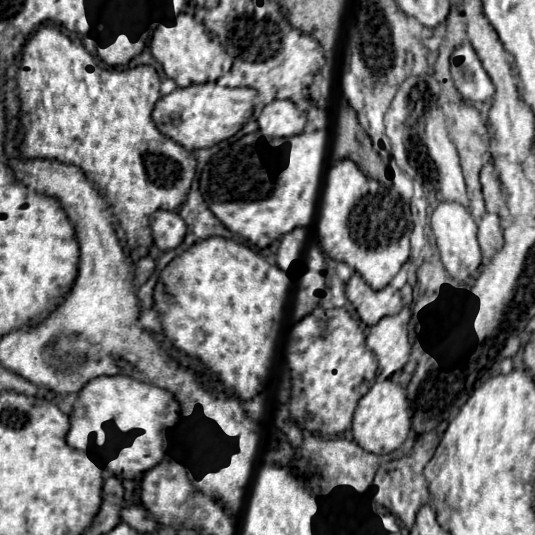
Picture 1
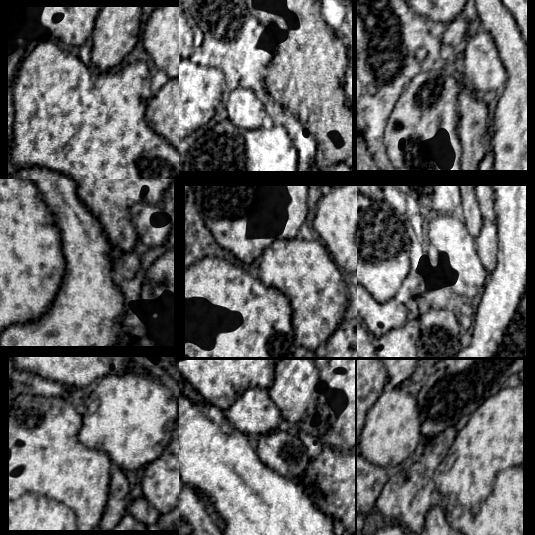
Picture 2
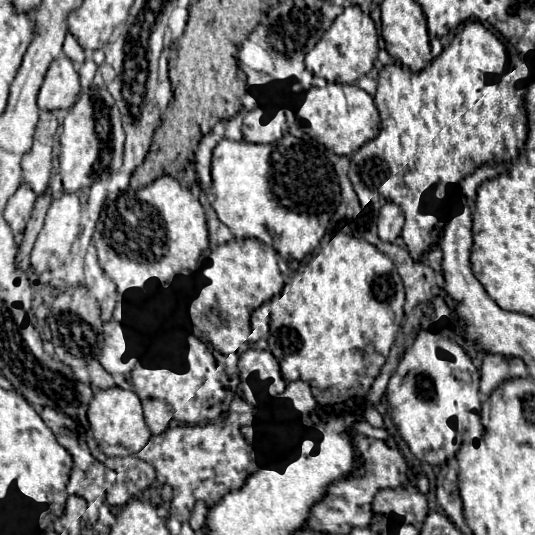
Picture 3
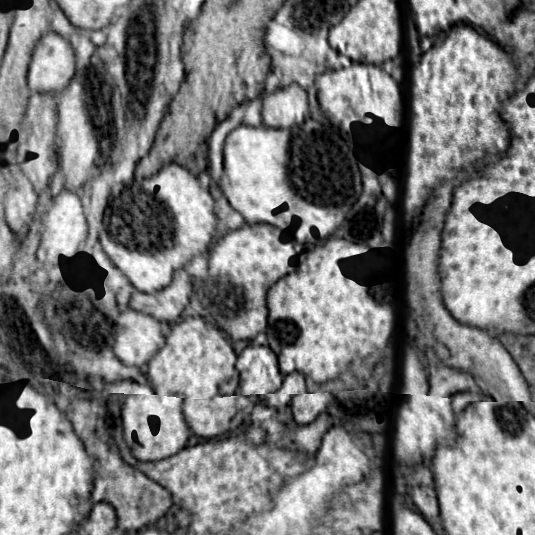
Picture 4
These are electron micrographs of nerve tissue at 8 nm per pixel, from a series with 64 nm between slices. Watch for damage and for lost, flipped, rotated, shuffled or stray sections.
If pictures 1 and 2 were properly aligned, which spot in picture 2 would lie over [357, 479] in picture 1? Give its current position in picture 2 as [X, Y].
[364, 495]

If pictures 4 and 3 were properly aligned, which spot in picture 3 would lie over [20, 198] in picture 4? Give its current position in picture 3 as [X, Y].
[19, 196]

